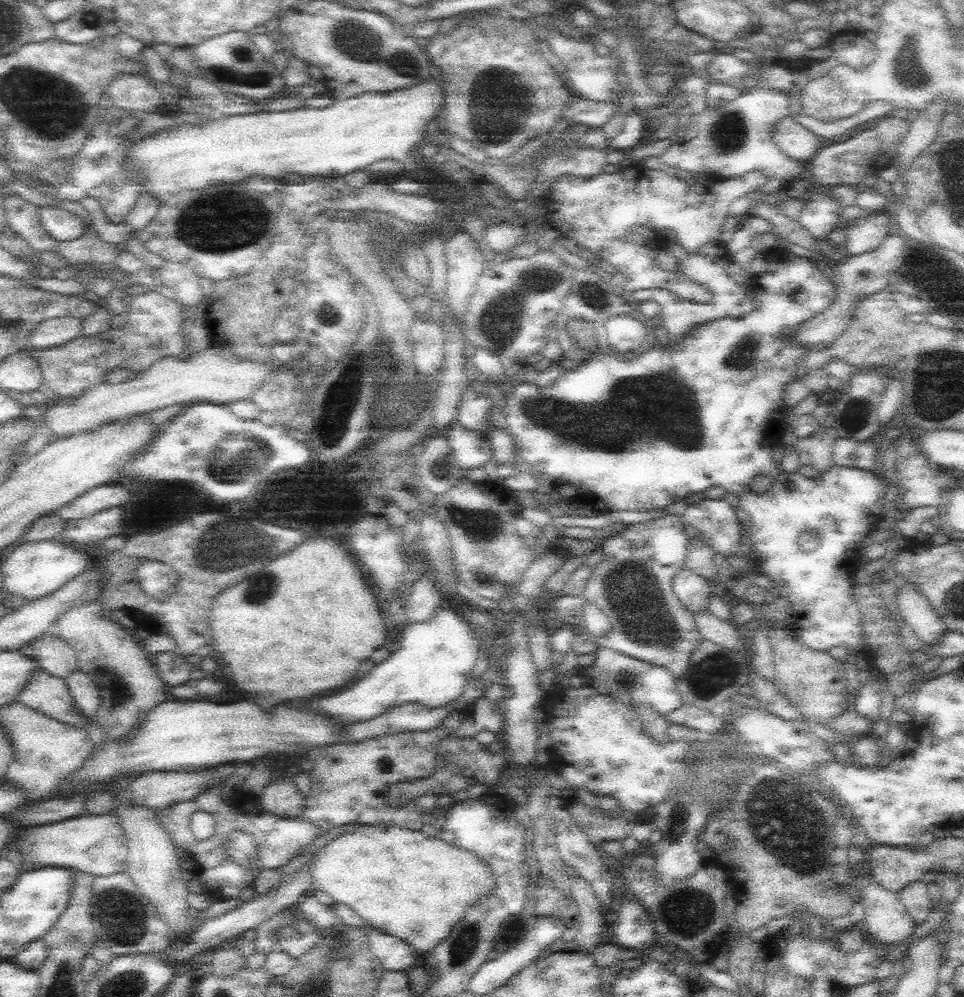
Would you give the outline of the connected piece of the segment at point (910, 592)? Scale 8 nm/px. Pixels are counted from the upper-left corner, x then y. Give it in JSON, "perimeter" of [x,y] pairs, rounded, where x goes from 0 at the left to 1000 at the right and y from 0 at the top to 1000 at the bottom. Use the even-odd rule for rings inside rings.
{"perimeter":[[[941,584],[936,591],[930,591],[929,602],[938,624],[959,646],[970,648],[978,642],[983,633],[980,624],[949,584]]]}

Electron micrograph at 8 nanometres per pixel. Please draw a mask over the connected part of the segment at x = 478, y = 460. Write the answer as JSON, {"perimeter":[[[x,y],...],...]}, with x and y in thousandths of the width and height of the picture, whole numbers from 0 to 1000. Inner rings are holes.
{"perimeter":[[[475,422],[468,425],[464,436],[470,458],[482,473],[488,469],[501,468],[512,457],[506,438],[483,429]]]}

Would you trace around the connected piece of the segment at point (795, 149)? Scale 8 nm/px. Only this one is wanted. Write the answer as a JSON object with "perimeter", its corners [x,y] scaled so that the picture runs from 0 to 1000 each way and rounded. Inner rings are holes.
{"perimeter":[[[820,115],[804,124],[801,140],[818,156],[832,163],[838,164],[849,154],[857,142],[851,142],[851,136],[838,130],[833,124],[824,120]]]}

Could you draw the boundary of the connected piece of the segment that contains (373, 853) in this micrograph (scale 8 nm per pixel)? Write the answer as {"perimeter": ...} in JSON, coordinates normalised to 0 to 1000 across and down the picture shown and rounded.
{"perimeter":[[[376,826],[366,835],[355,837],[329,855],[320,857],[325,881],[324,893],[335,893],[348,905],[366,911],[383,931],[391,931],[424,945],[427,951],[442,960],[481,921],[484,913],[515,891],[508,869],[489,853],[469,849],[456,841],[446,841],[440,835],[413,828]]]}

